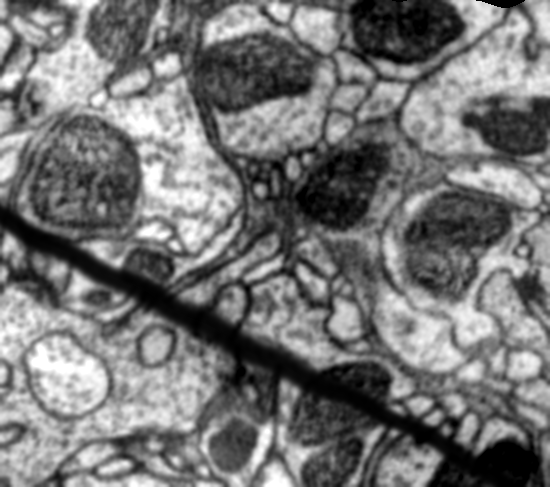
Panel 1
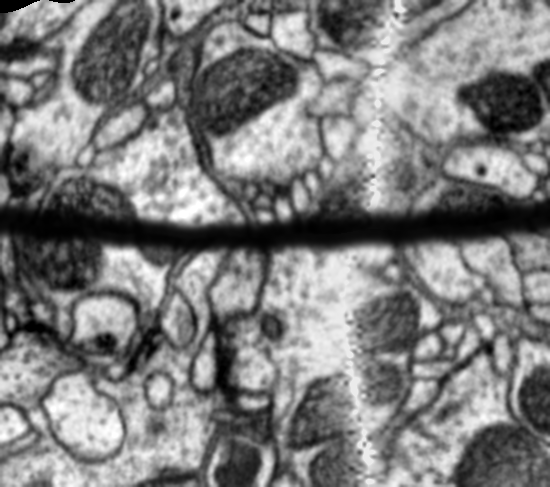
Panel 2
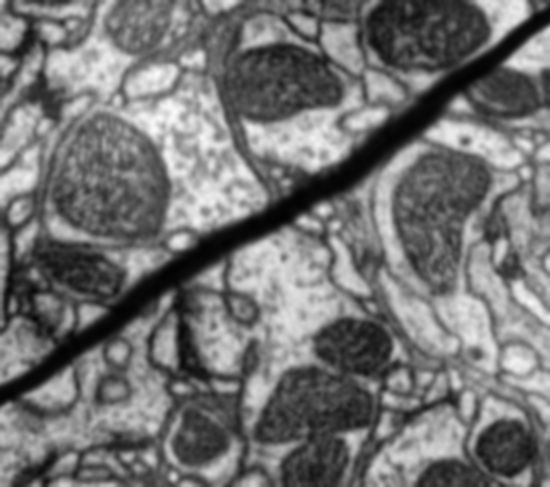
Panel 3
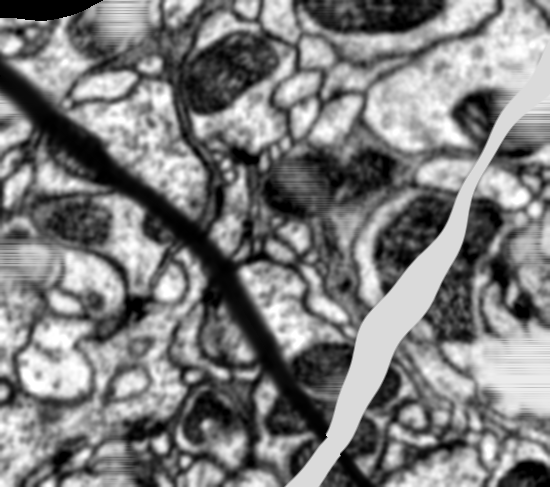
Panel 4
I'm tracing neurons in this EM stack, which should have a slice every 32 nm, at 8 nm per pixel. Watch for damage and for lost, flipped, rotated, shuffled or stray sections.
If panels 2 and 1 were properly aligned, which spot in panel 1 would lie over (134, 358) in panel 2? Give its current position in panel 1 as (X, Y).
(130, 314)

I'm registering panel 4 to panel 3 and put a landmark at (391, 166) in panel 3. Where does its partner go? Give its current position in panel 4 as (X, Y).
(378, 207)

